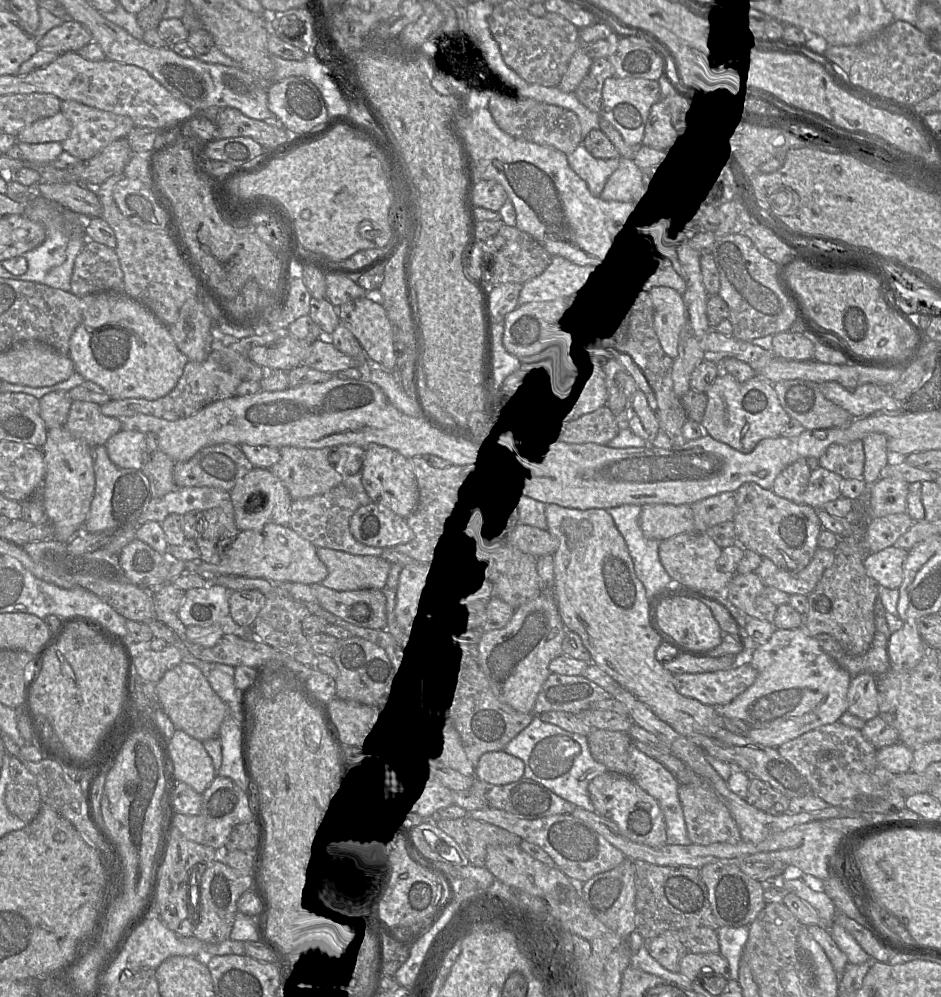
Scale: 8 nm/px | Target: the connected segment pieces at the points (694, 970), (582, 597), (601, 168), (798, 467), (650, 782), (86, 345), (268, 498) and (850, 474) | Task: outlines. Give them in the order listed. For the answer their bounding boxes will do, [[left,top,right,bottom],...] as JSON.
[[679,953,730,981],[545,504,733,765],[567,143,620,198],[772,458,811,503],[629,747,690,845],[69,291,189,400],[230,467,293,531],[818,441,865,479]]

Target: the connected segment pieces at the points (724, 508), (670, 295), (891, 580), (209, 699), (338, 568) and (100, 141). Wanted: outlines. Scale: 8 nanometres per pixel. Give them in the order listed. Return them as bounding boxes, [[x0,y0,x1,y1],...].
[[691,492,736,532],[649,288,685,361],[865,545,907,589],[157,662,228,742],[318,548,391,592],[61,100,135,161]]

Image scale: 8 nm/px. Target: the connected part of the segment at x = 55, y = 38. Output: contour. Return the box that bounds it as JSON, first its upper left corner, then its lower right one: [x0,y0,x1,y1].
[38,19,93,52]

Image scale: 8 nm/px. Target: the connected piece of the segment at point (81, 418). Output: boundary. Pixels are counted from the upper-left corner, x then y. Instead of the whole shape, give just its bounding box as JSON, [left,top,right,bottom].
[64,401,122,448]

